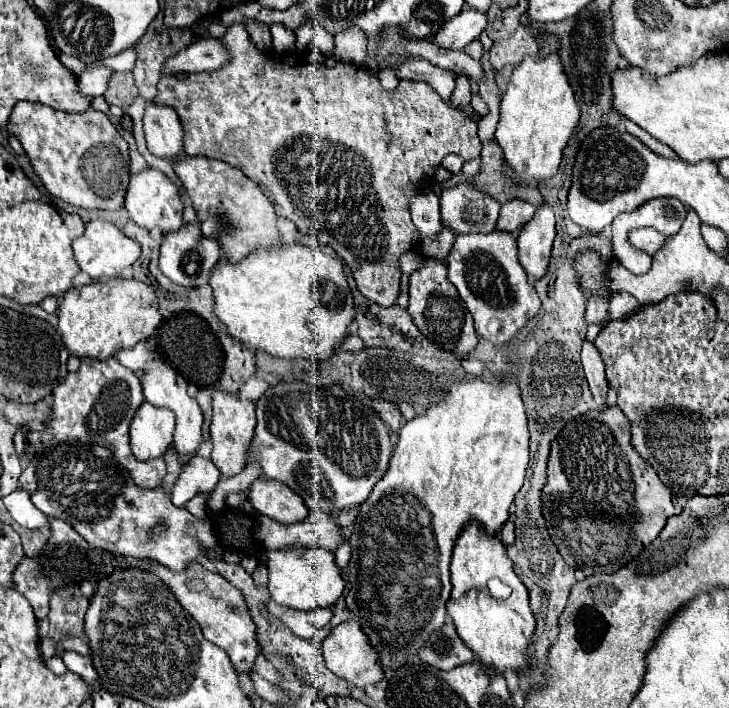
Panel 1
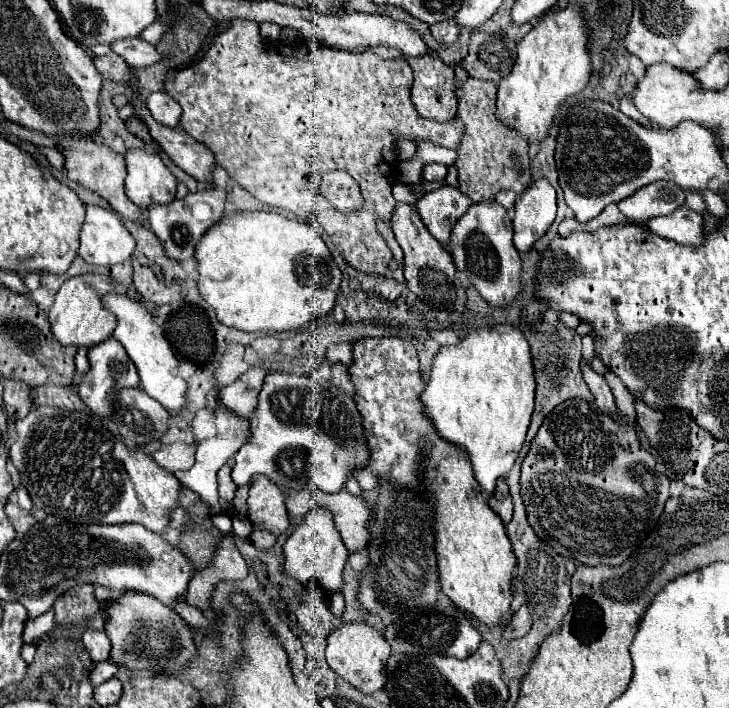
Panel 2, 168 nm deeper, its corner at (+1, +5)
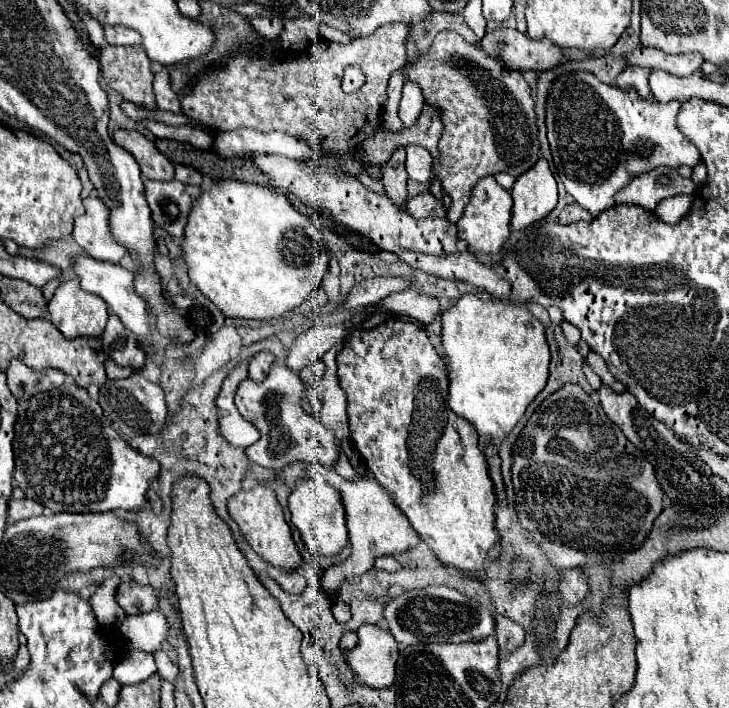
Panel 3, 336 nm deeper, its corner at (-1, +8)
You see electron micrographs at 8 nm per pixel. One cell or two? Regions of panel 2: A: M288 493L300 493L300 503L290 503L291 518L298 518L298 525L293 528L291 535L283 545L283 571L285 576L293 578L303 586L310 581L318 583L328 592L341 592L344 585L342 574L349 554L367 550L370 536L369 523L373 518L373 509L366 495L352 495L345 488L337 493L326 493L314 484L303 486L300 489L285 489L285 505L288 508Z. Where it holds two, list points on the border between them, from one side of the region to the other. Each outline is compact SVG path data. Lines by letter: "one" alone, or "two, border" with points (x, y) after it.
A: two, border (299, 519), (316, 503), (321, 503), (332, 514), (333, 522), (341, 541), (349, 553)

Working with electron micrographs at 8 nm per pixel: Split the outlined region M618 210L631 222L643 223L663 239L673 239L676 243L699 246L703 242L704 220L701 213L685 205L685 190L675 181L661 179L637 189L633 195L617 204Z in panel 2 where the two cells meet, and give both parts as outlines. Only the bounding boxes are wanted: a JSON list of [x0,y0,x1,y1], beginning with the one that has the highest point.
[[617,179,685,224],[646,204,703,246]]

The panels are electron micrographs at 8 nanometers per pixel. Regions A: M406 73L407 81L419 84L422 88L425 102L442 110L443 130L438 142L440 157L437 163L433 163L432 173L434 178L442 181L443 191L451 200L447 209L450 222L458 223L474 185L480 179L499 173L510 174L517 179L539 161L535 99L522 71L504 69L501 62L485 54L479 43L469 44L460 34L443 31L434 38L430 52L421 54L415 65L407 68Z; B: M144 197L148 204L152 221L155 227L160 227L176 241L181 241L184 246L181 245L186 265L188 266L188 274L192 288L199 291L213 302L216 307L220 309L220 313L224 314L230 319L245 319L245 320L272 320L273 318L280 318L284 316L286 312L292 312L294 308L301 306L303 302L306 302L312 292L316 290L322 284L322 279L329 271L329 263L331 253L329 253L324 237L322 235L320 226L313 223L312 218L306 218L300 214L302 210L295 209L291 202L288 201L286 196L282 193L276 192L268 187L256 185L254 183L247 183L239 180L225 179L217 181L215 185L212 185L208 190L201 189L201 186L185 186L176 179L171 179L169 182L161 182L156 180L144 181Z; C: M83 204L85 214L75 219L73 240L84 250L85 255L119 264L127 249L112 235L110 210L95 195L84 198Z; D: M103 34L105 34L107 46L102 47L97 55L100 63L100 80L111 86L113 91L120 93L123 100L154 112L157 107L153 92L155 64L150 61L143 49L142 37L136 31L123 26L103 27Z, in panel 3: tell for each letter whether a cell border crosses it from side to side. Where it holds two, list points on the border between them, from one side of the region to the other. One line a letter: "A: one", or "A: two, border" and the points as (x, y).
A: one
B: two, border (202, 189), (189, 211), (181, 240)
C: one
D: two, border (107, 45), (125, 45), (142, 45)

